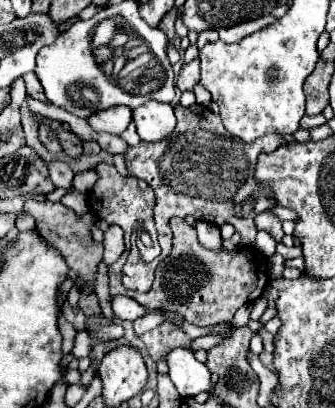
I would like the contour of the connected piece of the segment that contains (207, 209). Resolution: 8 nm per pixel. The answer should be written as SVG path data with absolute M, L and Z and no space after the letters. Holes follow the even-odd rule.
M177 104L175 116L177 116L177 126L171 136L155 144L141 142L139 146L129 146L125 154L129 174L143 178L155 190L155 198L157 198L155 226L163 248L161 256L155 258L153 262L145 262L137 246L131 248L131 254L123 266L123 284L125 288L137 292L147 292L151 288L155 278L155 268L173 246L172 231L169 228L169 220L173 216L191 214L197 220L205 220L215 226L223 226L231 222L235 230L241 234L241 242L245 246L251 246L257 236L253 218L273 206L273 200L269 200L271 194L255 182L253 166L261 152L273 152L277 146L283 144L281 136L267 134L251 144L241 142L235 136L229 136L229 132L225 132L225 126L221 124L221 116L213 114L207 106L201 104L193 104L189 108ZM245 160L249 160L249 170L245 170Z

